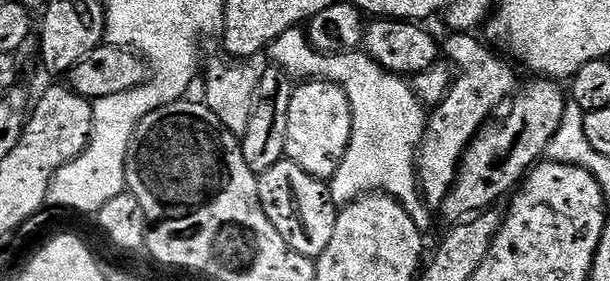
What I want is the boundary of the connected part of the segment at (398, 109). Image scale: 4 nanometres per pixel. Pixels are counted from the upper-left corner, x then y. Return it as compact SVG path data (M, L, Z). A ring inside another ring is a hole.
M303 27L292 28L286 34L278 37L272 43L270 55L272 55L271 63L277 68L283 68L289 76L328 80L331 84L340 85L350 98L350 110L352 111L350 146L346 150L344 167L340 168L338 174L334 174L330 181L332 201L338 206L343 206L351 204L360 196L369 194L395 196L397 202L404 205L406 214L410 214L410 218L414 218L418 230L427 233L428 227L432 224L432 216L428 213L431 212L429 205L425 204L424 197L420 195L420 189L416 183L416 153L420 151L424 131L428 128L429 113L412 93L411 83L405 77L397 76L395 72L384 71L384 67L378 62L374 62L372 57L363 50L335 54L314 51Z

